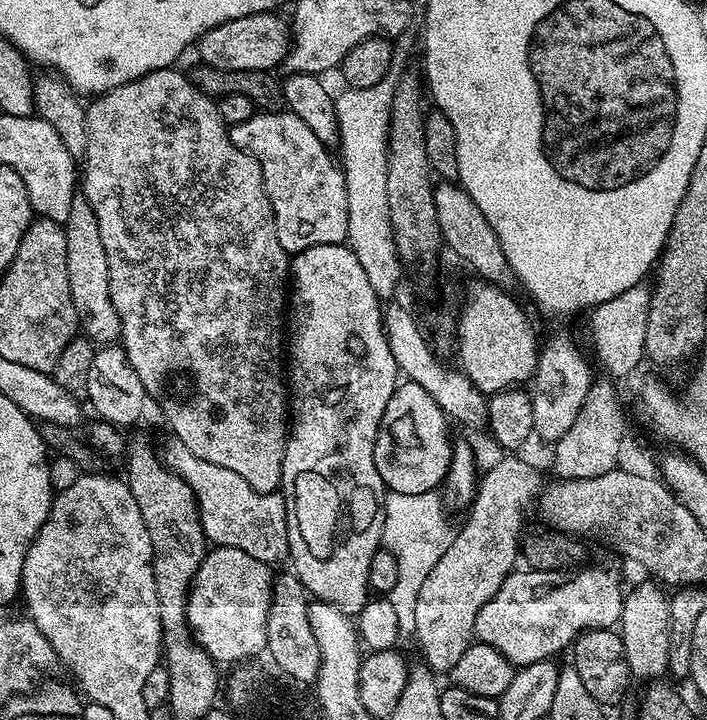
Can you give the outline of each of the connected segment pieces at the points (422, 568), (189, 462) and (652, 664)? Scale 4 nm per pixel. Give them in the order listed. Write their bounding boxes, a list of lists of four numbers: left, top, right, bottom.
[[381,491,456,642],[162,438,289,566],[618,581,670,682]]

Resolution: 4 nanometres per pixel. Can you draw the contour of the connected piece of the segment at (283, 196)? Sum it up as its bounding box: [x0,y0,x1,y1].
[228,110,347,254]

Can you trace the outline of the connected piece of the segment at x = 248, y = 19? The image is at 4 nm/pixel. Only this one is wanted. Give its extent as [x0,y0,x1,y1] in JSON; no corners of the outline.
[199,11,290,72]

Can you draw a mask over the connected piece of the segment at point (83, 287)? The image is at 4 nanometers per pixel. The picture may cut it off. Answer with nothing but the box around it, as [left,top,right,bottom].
[62,194,120,346]

